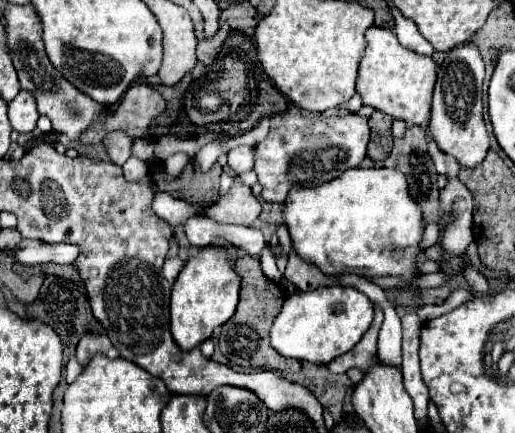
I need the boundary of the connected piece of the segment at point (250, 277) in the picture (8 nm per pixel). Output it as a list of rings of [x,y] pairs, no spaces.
[[[251,255],[239,257],[235,261],[235,273],[241,277],[241,297],[239,297],[235,315],[221,327],[221,337],[219,337],[221,353],[233,365],[239,365],[239,367],[269,369],[269,371],[279,371],[279,373],[287,373],[287,371],[299,373],[301,363],[297,359],[287,359],[269,345],[269,329],[277,313],[281,311],[281,305],[285,301],[285,291],[281,289],[279,283],[263,275],[257,257],[251,257]]]

